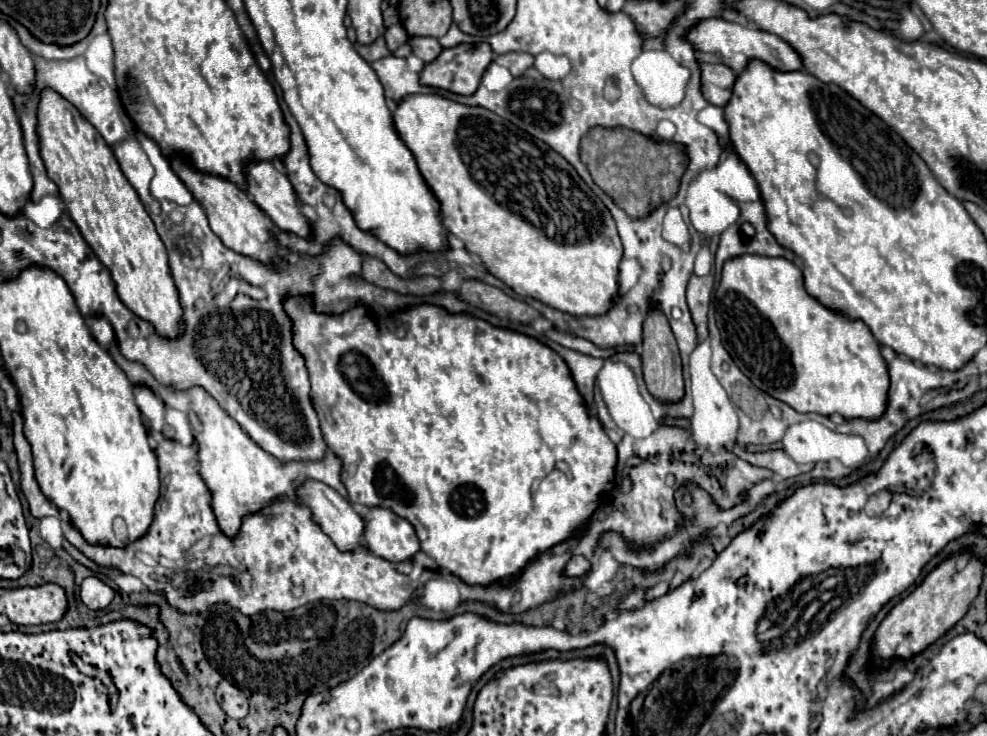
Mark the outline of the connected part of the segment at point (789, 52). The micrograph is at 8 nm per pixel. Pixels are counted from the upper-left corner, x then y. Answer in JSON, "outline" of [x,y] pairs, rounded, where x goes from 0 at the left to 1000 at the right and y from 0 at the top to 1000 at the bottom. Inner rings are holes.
{"outline":[[[717,26],[717,29],[703,34],[697,45],[697,56],[707,69],[725,75],[734,88],[738,88],[746,99],[752,99],[758,91],[758,86],[764,80],[780,88],[786,96],[811,96],[811,94],[815,94],[811,72],[802,61],[798,61],[794,53],[790,53],[788,48],[782,48],[776,42],[764,42],[764,39],[752,37],[748,31],[736,29],[736,26]]]}

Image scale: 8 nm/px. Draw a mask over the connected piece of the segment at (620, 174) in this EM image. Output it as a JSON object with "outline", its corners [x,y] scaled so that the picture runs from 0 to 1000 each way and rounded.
{"outline":[[[600,175],[590,192],[590,211],[604,251],[612,257],[638,295],[650,295],[665,279],[677,273],[677,268],[687,257],[687,243],[695,230],[695,216],[685,197],[663,194],[661,189],[636,175]]]}

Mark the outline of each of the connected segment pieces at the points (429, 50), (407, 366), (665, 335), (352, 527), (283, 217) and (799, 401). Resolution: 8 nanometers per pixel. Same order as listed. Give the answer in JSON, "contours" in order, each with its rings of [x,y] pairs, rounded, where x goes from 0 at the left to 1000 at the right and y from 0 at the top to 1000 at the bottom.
{"contours":[[[[415,50],[413,58],[417,61],[417,72],[426,77],[430,86],[438,86],[450,67],[440,50]]],[[[308,404],[290,406],[288,420],[298,439],[298,471],[310,488],[316,520],[314,539],[324,567],[328,599],[349,629],[347,654],[355,681],[371,689],[389,689],[411,705],[421,719],[428,749],[436,754],[444,770],[466,784],[472,795],[494,798],[494,792],[503,792],[503,787],[515,787],[515,781],[523,781],[535,760],[545,760],[551,749],[586,727],[588,716],[596,716],[596,705],[600,705],[604,689],[608,689],[608,678],[624,662],[624,605],[614,591],[608,572],[596,561],[571,488],[547,463],[515,447],[505,447],[472,425],[456,428],[440,414],[424,414],[393,433],[375,428],[371,417],[359,417],[347,428],[322,428]]],[[[661,423],[652,439],[652,466],[650,466],[650,501],[652,518],[663,537],[663,542],[671,548],[687,548],[693,539],[693,510],[691,510],[691,490],[687,482],[687,471],[675,431],[669,423]]],[[[314,654],[314,656],[308,656],[304,664],[302,664],[302,673],[306,678],[308,686],[314,689],[316,694],[316,702],[318,708],[334,727],[334,732],[338,735],[338,740],[349,749],[349,751],[357,751],[365,743],[371,743],[369,738],[369,708],[365,700],[361,700],[359,689],[355,681],[351,681],[347,673],[342,673],[338,664],[334,664],[332,659],[328,656],[322,656],[322,654]]],[[[263,219],[263,221],[255,221],[249,227],[249,246],[251,246],[251,262],[257,268],[259,279],[286,311],[292,317],[298,317],[302,322],[314,325],[314,298],[306,289],[306,284],[302,281],[302,265],[296,254],[296,249],[292,249],[292,240],[278,224],[272,219]]],[[[750,346],[746,352],[736,355],[734,368],[732,368],[732,382],[729,390],[725,395],[725,439],[727,447],[732,452],[732,466],[734,474],[740,480],[740,485],[744,488],[744,493],[750,499],[750,504],[772,531],[776,531],[778,537],[782,537],[784,542],[794,545],[796,550],[800,550],[802,556],[806,556],[809,561],[831,561],[831,564],[853,564],[855,569],[892,569],[892,564],[896,564],[896,553],[900,553],[900,496],[892,480],[892,469],[888,466],[883,450],[873,439],[873,436],[861,436],[859,431],[845,425],[841,420],[837,420],[835,414],[831,414],[825,404],[821,404],[815,393],[815,382],[813,382],[813,368],[800,357],[798,352],[792,349],[770,349],[770,346]]]]}

